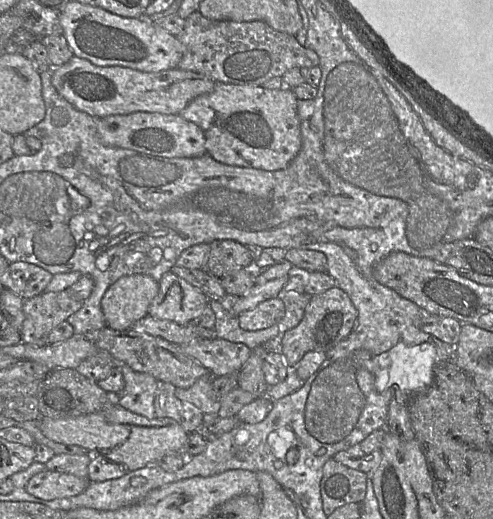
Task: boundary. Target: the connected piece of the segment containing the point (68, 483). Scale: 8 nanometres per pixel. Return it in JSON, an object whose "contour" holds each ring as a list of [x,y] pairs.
{"contour":[[[45,470],[34,475],[27,483],[29,494],[44,500],[73,497],[81,494],[90,484],[88,478]]]}

